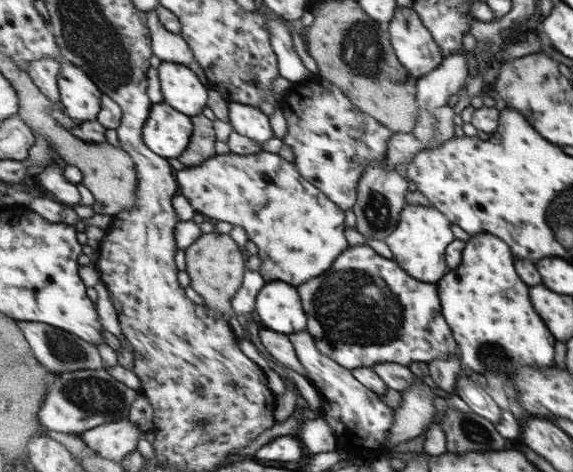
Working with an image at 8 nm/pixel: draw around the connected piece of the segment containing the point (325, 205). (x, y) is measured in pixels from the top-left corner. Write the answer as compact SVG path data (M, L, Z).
M261 150L247 155L231 152L215 155L199 166L177 171L176 177L180 183L180 194L189 200L196 211L216 221L241 226L245 230L249 240L258 248L257 256L261 260L259 272L266 283L282 281L292 286L305 285L327 272L341 253L350 247L346 237L346 210L333 202L315 183L309 182L300 173L296 163L278 152Z

